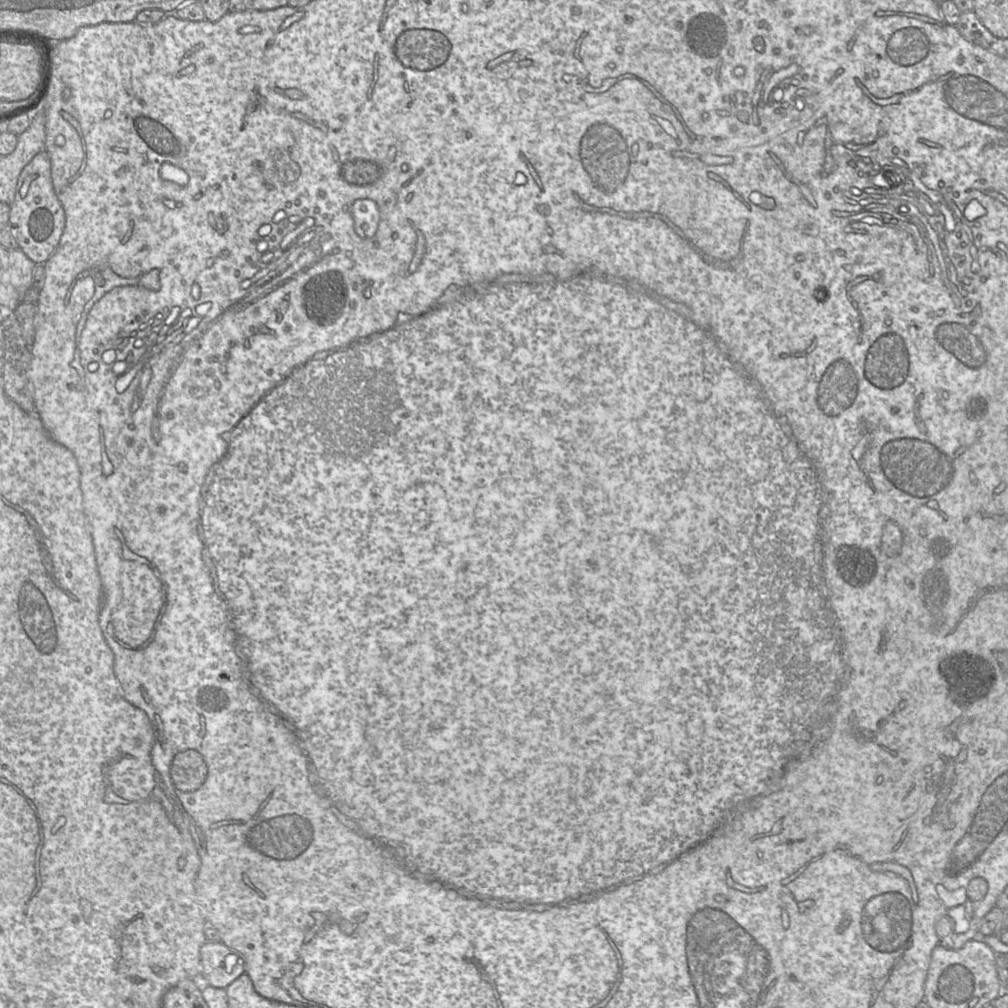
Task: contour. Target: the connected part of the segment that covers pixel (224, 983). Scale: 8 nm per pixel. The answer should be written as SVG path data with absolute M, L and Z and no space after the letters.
M207 941L200 949L200 960L200 978L212 987L226 989L246 972L243 956L223 942Z

